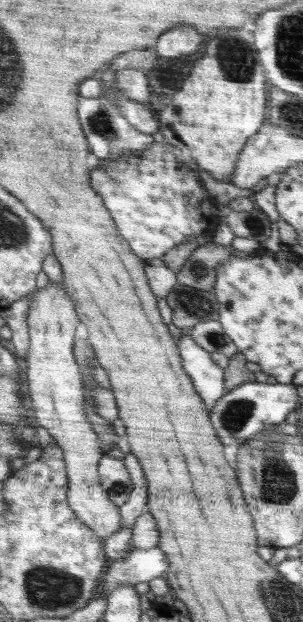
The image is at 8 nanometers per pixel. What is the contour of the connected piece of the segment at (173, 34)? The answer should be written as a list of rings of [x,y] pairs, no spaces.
[[[183,25],[175,27],[175,31],[167,31],[167,35],[159,39],[155,49],[161,57],[181,57],[193,53],[203,39],[205,35],[199,33],[193,25]]]

